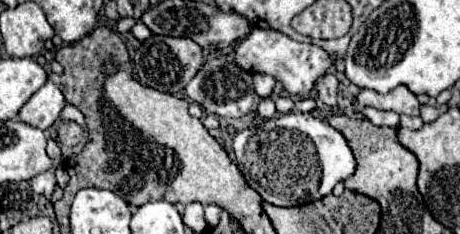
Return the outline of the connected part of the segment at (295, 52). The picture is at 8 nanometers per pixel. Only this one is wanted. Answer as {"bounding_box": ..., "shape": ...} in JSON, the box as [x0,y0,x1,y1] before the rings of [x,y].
{"bounding_box":[234,28,332,96],"shape":[[[254,28],[236,48],[236,58],[234,62],[244,68],[246,72],[260,72],[260,74],[270,74],[274,80],[278,80],[284,90],[292,96],[308,96],[308,92],[314,88],[314,82],[332,68],[332,58],[328,52],[324,52],[320,46],[314,44],[304,44],[296,42],[282,32],[276,30],[262,30]]]}

